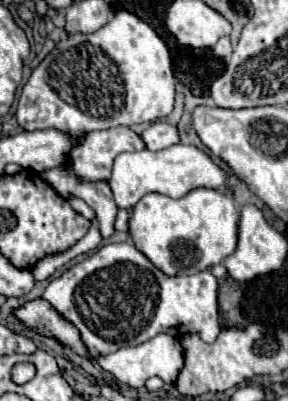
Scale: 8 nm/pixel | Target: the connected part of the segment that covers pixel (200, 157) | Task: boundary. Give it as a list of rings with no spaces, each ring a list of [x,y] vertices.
[[[172,145],[162,151],[134,151],[134,153],[120,153],[114,159],[112,167],[112,177],[108,181],[114,201],[120,209],[132,209],[140,197],[146,193],[162,193],[168,197],[184,197],[190,189],[196,187],[210,187],[210,189],[220,189],[226,191],[224,183],[224,171],[212,161],[212,157],[196,147],[190,145]]]

